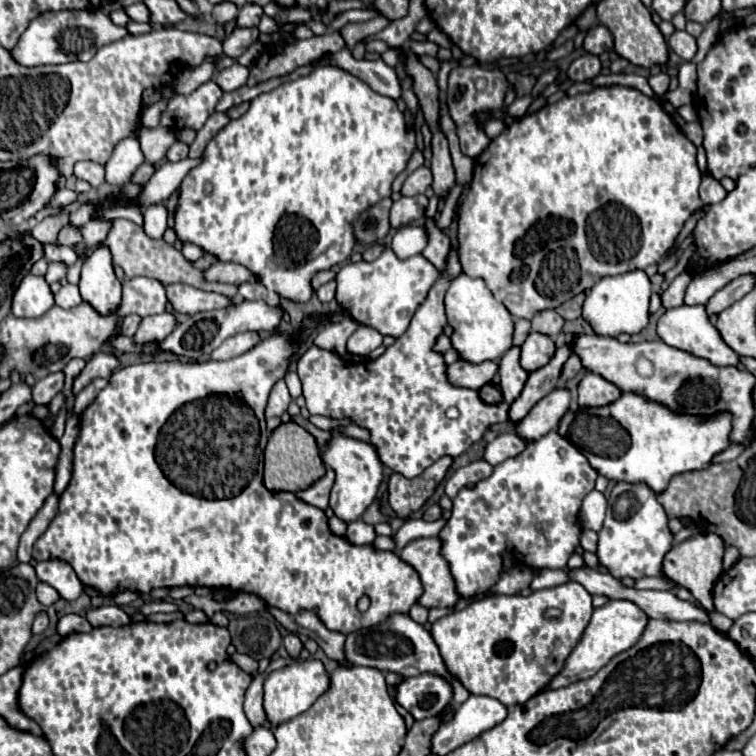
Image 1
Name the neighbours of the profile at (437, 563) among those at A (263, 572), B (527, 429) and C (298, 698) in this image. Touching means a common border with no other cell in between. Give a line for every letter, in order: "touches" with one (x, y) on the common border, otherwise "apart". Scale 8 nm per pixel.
A: touches (416, 572)
B: apart
C: apart

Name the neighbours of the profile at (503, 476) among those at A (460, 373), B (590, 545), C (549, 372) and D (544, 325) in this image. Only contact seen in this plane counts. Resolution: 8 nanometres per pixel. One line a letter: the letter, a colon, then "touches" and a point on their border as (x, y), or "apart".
A: apart
B: touches (579, 536)
C: apart
D: apart

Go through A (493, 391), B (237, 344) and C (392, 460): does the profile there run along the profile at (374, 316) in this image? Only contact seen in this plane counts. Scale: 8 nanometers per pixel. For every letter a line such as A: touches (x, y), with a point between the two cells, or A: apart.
A: apart
B: apart
C: touches (418, 307)

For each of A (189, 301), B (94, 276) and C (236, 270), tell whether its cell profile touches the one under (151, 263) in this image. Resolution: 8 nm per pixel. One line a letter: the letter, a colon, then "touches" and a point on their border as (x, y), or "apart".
A: touches (201, 289)
B: touches (107, 249)
C: touches (217, 281)

